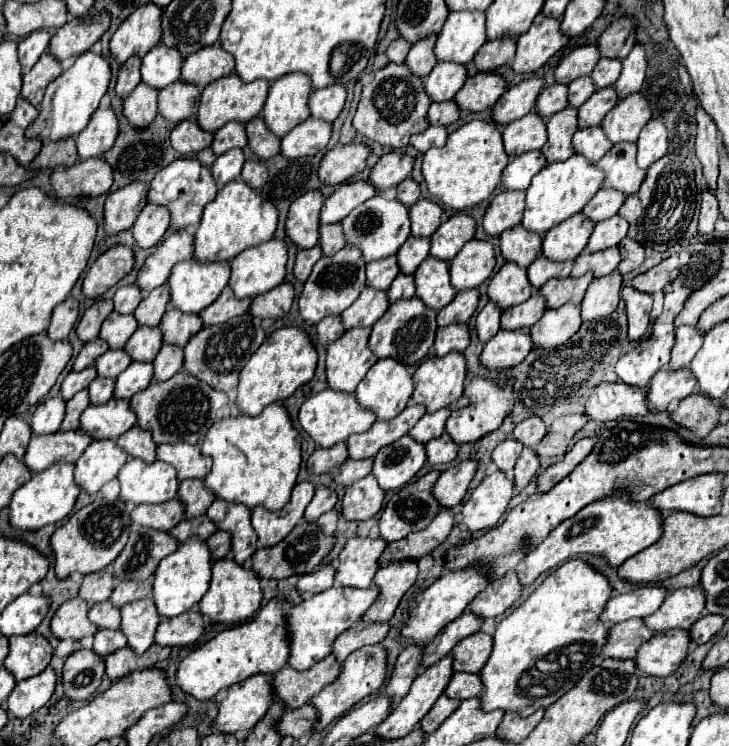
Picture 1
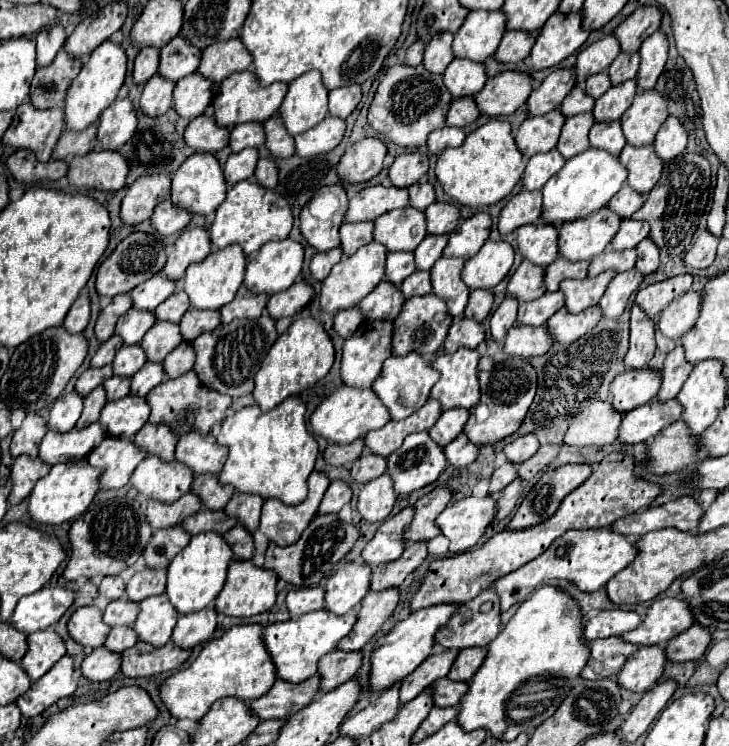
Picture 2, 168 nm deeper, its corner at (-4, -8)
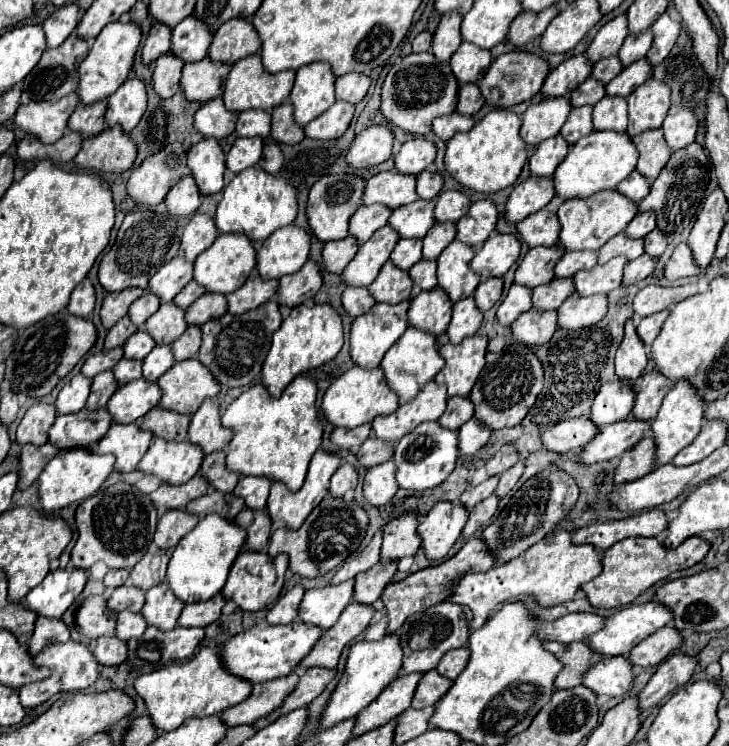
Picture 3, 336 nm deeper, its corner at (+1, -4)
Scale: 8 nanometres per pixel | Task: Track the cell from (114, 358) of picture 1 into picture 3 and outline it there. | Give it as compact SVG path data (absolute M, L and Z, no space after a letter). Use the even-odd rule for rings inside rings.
M137 330L121 348L123 348L123 358L143 360L155 348L155 342L145 330Z

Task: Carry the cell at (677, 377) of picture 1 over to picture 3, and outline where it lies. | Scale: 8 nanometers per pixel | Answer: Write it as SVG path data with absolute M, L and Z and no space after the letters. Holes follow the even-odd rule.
M625 418L621 422L603 426L599 434L583 448L581 462L593 464L621 456L625 450L633 448L645 434L649 434L653 420L639 420L639 418Z

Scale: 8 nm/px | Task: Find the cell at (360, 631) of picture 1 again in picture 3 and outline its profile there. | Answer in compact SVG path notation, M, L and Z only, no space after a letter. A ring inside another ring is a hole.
M321 666L307 668L301 676L301 682L297 684L297 690L293 694L289 694L289 698L285 700L285 706L281 706L281 710L277 714L273 714L273 718L261 718L261 722L257 722L255 726L263 728L265 724L273 722L277 716L311 704L311 700L317 698L325 690L325 686L335 678L335 674L337 674L337 670L329 670L329 668L321 668Z

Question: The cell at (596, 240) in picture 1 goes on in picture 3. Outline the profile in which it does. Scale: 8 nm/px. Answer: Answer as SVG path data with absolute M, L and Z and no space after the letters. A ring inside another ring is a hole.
M645 212L645 214L637 214L625 228L625 236L629 238L643 238L645 234L649 234L655 228L655 214L653 212Z

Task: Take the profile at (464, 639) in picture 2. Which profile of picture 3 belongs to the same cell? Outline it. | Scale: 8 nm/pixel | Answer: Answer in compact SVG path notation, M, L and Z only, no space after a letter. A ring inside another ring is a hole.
M441 602L437 606L431 606L429 610L421 614L413 614L405 620L405 624L397 630L403 642L403 668L401 674L409 672L429 672L431 668L437 666L437 662L455 648L463 648L469 644L469 626L471 626L471 614L463 620L461 616L461 604L455 602Z

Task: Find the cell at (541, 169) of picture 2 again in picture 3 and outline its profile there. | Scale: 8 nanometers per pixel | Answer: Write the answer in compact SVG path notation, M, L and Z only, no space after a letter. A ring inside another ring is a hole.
M553 136L541 142L529 158L529 170L533 176L549 176L561 164L561 158L569 152L569 144L561 136Z

